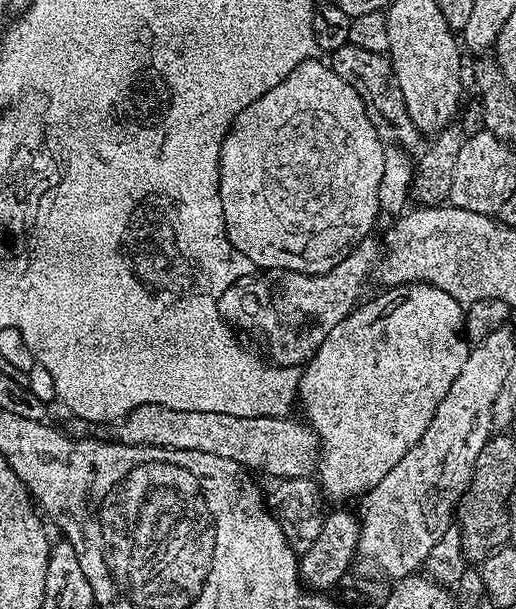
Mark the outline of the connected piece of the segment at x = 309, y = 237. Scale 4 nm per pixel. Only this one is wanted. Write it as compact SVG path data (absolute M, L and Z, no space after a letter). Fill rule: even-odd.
M318 58L305 60L284 82L272 86L268 94L256 98L246 107L239 116L234 119L234 125L228 130L228 134L222 140L222 149L220 150L220 160L218 162L218 189L220 190L220 206L224 214L224 226L226 227L226 237L253 262L255 269L258 270L288 270L289 272L299 272L315 276L324 274L332 270L347 254L354 251L363 243L362 240L374 228L374 223L380 217L381 196L378 193L378 187L381 184L381 178L384 173L384 160L386 148L382 139L376 134L376 126L368 118L364 110L364 102L360 102L360 94L332 70L329 63L318 61Z

